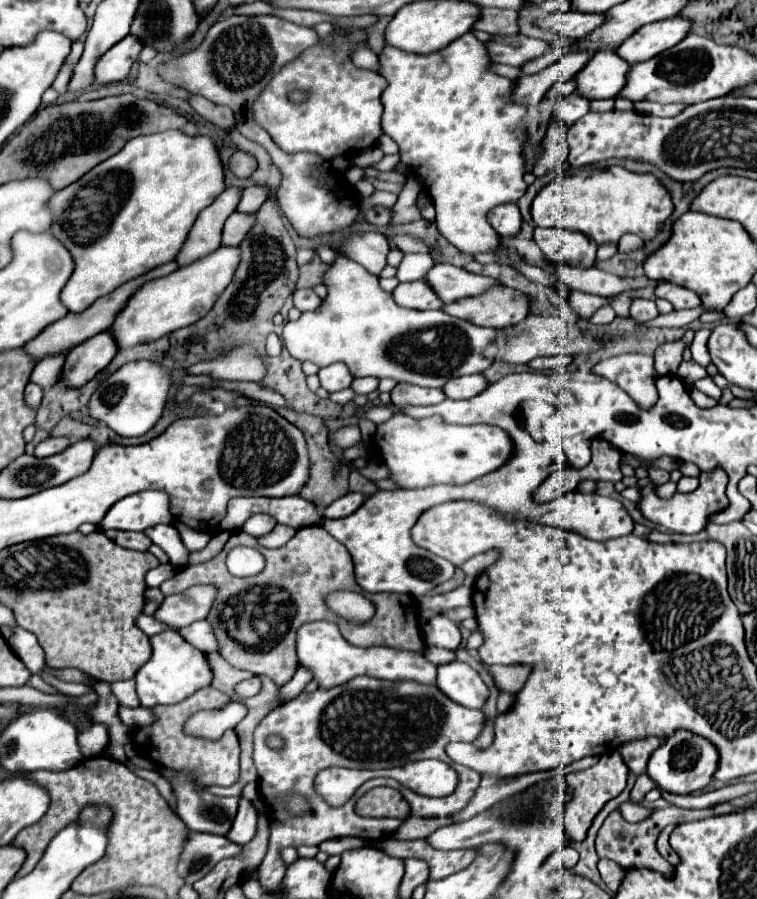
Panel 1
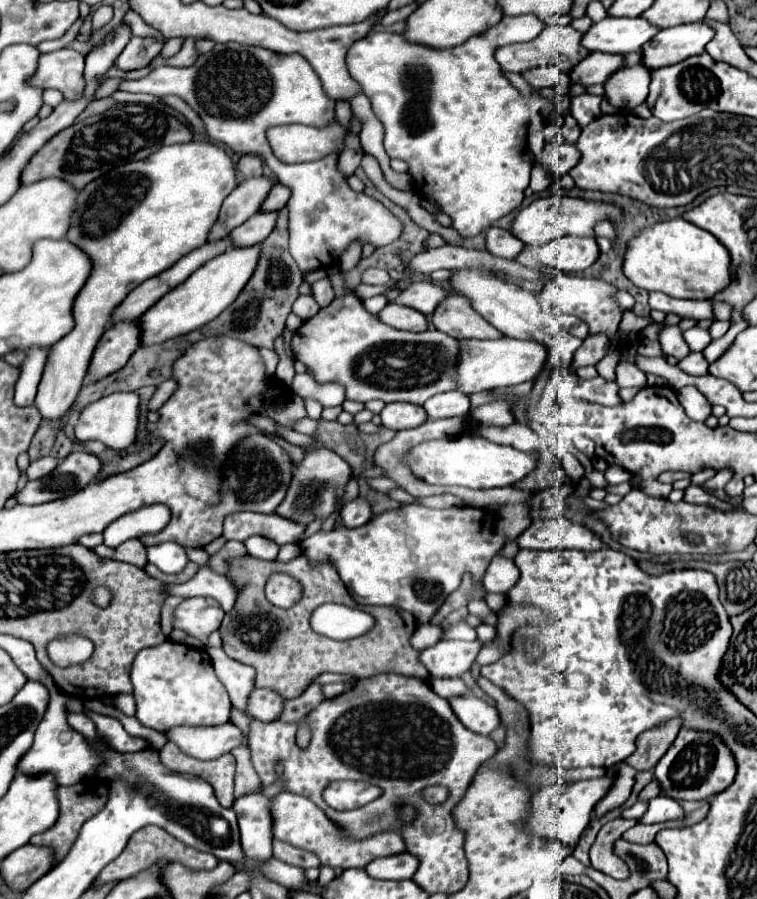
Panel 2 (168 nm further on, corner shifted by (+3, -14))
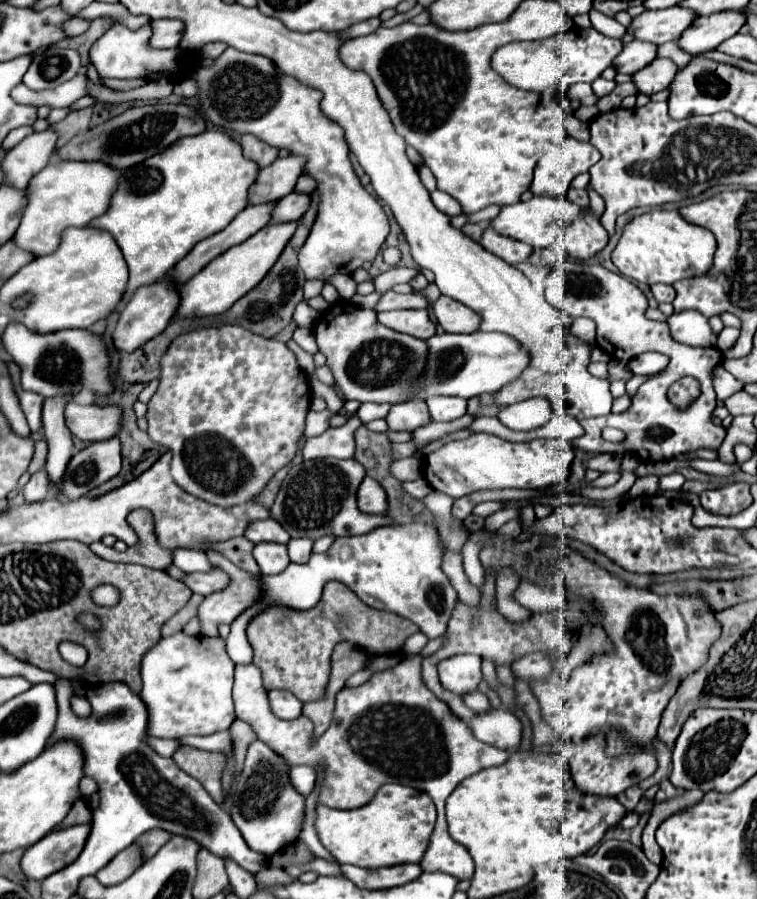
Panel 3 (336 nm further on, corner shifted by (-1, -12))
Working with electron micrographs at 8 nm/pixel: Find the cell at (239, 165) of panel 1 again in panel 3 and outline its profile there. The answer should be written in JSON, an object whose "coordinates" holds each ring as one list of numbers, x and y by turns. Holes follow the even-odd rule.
{"coordinates":[[242,135,240,137,240,145,244,149,244,157,256,161,260,167,268,167,280,153,276,147,266,145,264,141,256,139,254,135]]}

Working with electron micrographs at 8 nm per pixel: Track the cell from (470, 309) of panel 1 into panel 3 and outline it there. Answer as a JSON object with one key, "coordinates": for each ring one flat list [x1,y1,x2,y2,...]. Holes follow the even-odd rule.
{"coordinates":[[440,295,432,309,440,327,446,333,474,333,480,327,480,315,462,305,460,301,454,301,452,297]]}

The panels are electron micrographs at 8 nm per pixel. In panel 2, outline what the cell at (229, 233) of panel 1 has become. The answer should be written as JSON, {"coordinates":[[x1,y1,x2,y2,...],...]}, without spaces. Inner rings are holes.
{"coordinates":[[254,213,246,223,236,227,228,237,232,239,232,247,248,247,262,243,262,239,270,233,276,223,276,213]]}

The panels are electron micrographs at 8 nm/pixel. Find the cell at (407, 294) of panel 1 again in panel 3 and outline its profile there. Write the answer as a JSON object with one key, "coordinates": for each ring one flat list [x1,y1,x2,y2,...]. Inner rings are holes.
{"coordinates":[[426,309,384,311,384,313,378,313,378,321,384,327,390,327,394,331,400,331,400,333,424,339,424,341,436,333,436,323,430,321]]}

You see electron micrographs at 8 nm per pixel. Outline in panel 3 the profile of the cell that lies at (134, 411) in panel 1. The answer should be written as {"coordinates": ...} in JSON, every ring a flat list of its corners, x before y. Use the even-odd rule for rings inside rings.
{"coordinates":[[68,401,64,407,66,427,82,441,104,441,114,437,120,429,120,425,116,425,116,417,120,417,118,407,82,407,74,401]]}

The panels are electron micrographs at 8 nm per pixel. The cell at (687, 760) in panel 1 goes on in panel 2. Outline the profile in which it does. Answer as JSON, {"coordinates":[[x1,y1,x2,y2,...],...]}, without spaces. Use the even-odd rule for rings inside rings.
{"coordinates":[[680,729,672,747,654,767,654,777,658,779,662,793,684,801,702,801,724,791,732,783,734,773,736,763,732,763,732,753,720,743,720,739,716,739,716,735,688,729]]}

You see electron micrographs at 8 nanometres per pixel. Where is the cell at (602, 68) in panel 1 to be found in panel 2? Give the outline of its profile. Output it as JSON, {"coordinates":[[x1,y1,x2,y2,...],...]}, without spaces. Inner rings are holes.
{"coordinates":[[642,65,624,67,612,73,604,83,604,99,616,109,634,109,644,103,648,95,648,75,650,69]]}

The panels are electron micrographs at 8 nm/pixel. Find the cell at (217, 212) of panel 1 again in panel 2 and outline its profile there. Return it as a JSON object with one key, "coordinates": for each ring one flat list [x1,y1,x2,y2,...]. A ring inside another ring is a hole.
{"coordinates":[[264,177,258,179,248,179,244,183,240,183,222,203,218,221,214,223,214,227,208,233,208,241,220,241,224,237,228,237,228,233,242,225,248,217,252,217,258,209,260,209,260,199,264,199,264,195,268,195,270,191,270,181]]}

